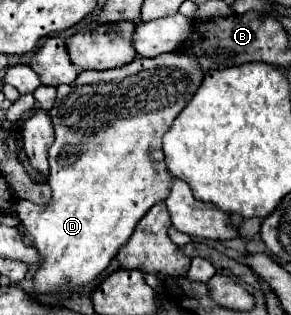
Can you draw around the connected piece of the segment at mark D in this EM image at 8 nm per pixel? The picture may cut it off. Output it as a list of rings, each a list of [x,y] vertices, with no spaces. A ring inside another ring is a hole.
[[[170,52],[170,54],[162,54],[162,56],[156,56],[156,58],[134,58],[130,64],[126,66],[120,66],[120,68],[110,68],[110,70],[82,70],[76,80],[72,84],[60,84],[58,86],[58,94],[56,94],[56,102],[50,110],[50,120],[52,120],[52,128],[54,128],[54,144],[48,152],[48,160],[50,160],[50,176],[48,176],[48,184],[52,188],[52,200],[46,208],[42,206],[34,206],[32,202],[28,200],[18,200],[16,202],[16,214],[20,216],[22,220],[22,226],[26,226],[28,234],[34,238],[36,242],[36,248],[38,252],[42,254],[42,268],[36,272],[36,278],[34,278],[34,288],[36,292],[46,292],[46,294],[58,294],[60,286],[62,284],[68,284],[68,286],[82,286],[82,284],[88,284],[92,282],[108,264],[110,260],[116,256],[118,248],[124,246],[128,242],[128,238],[132,236],[138,220],[156,204],[156,202],[162,202],[168,198],[170,194],[170,188],[172,188],[172,174],[170,170],[166,168],[166,162],[164,162],[164,154],[162,154],[162,136],[168,132],[168,128],[172,126],[174,118],[182,112],[182,108],[192,100],[194,92],[198,90],[200,82],[204,78],[204,72],[196,66],[196,58],[188,58],[188,54],[176,54],[176,52]]]

